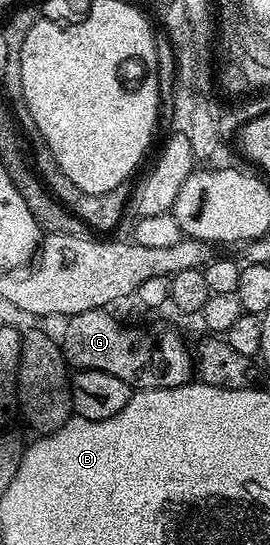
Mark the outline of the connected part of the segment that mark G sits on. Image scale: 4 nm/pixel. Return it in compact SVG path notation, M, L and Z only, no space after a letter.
M105 309L89 310L79 314L71 314L65 319L66 327L62 330L60 345L62 357L75 371L99 370L108 372L131 388L155 390L156 388L176 388L191 381L196 374L196 358L189 346L174 330L158 330L153 334L150 330L141 330L138 326L121 326Z

